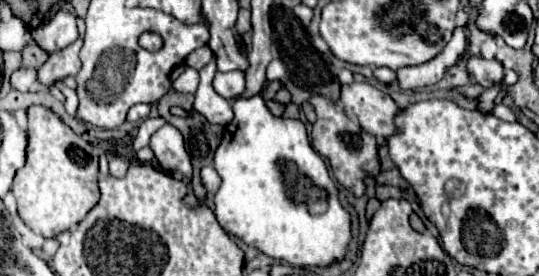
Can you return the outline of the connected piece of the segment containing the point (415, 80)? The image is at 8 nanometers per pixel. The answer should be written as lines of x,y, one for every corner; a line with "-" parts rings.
463,26
457,27
452,35
452,40
444,46
444,50
430,62
418,64
418,66
408,66
396,70
398,74
398,84
402,90
416,90
416,88
426,88
434,86
436,82
442,80
444,72
458,60
458,56
466,48
467,29

